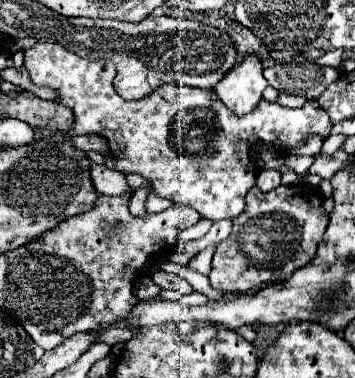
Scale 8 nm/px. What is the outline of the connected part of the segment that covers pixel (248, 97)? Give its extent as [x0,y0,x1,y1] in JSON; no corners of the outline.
[215,54,269,116]

